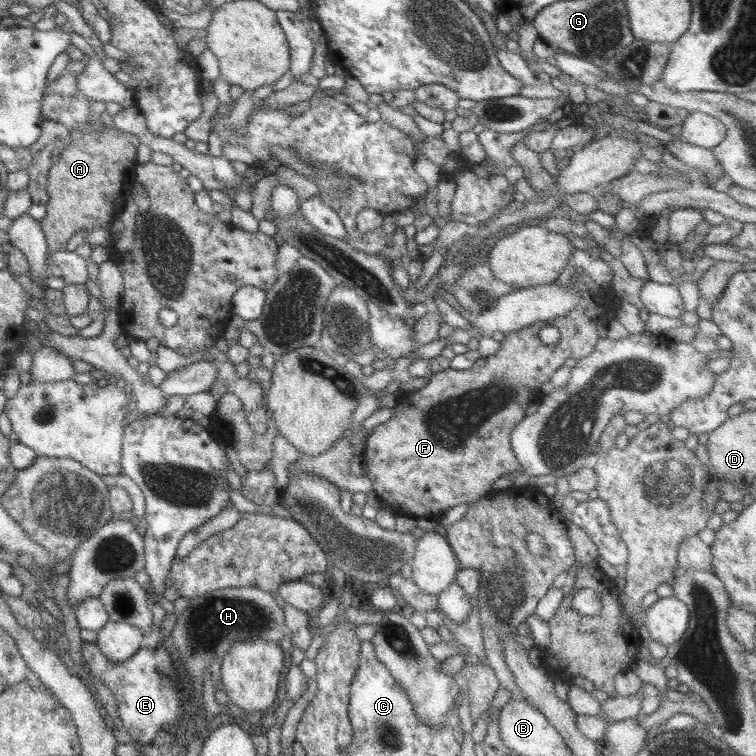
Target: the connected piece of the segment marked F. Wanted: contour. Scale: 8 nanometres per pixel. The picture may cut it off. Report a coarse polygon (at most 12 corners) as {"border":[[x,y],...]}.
{"border":[[575,308],[397,393],[361,453],[375,497],[426,519],[518,470],[509,433],[615,316]]}

